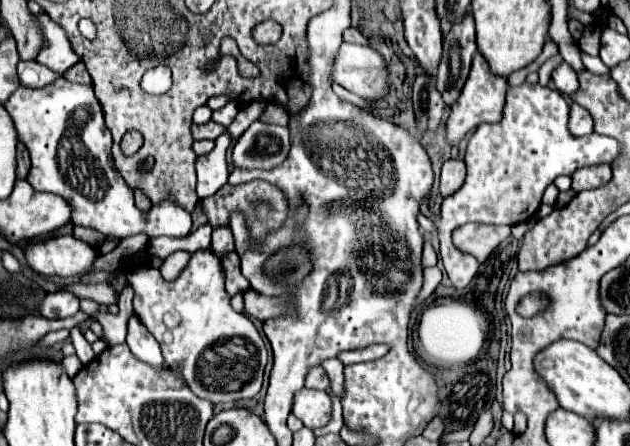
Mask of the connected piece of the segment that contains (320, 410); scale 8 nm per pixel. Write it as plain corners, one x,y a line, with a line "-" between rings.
303,388
293,402
293,414
309,428
323,428
331,420
333,402
327,392

